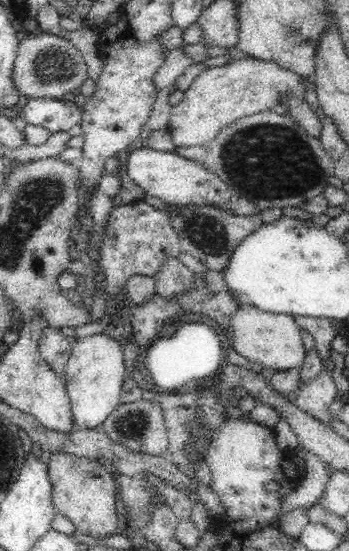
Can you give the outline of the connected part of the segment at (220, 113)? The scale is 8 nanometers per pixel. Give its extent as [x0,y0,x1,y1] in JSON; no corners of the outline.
[167,57,305,148]

